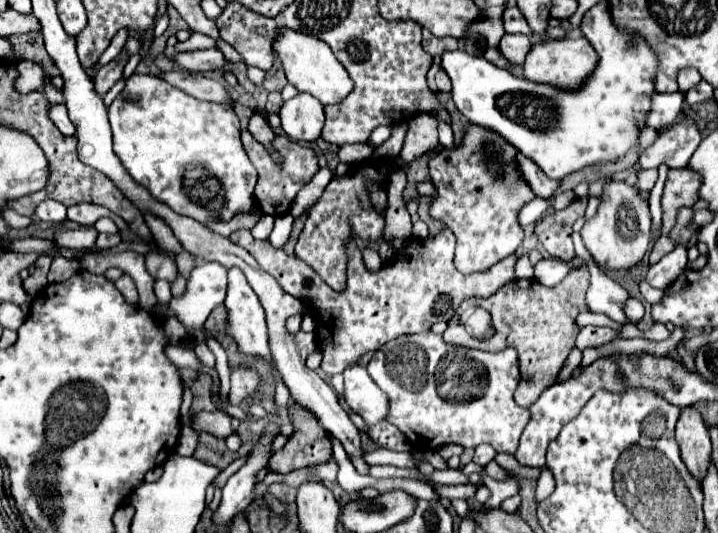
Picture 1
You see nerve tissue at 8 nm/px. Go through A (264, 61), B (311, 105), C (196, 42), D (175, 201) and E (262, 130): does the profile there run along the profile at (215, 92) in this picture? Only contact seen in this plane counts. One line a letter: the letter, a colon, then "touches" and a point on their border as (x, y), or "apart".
A: apart
B: apart
C: apart
D: touches (188, 93)
E: apart

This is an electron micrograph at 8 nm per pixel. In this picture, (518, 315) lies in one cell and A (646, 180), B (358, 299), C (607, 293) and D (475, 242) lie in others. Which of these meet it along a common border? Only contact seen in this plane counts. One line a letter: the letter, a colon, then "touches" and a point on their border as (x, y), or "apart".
A: apart
B: touches (500, 287)
C: touches (587, 288)
D: apart

